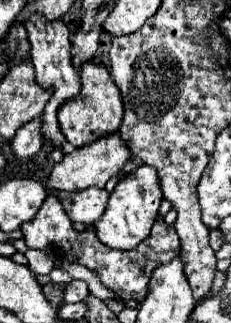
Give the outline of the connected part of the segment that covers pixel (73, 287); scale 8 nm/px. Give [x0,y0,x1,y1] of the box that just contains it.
[64,281,90,303]

